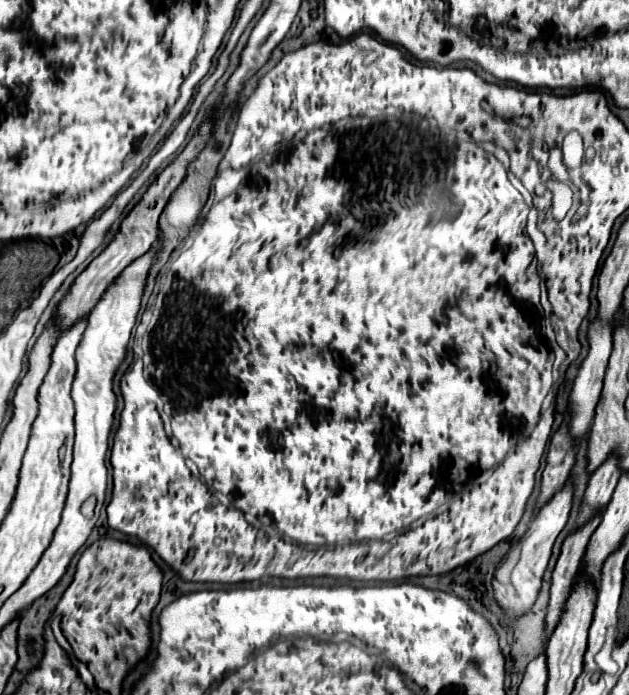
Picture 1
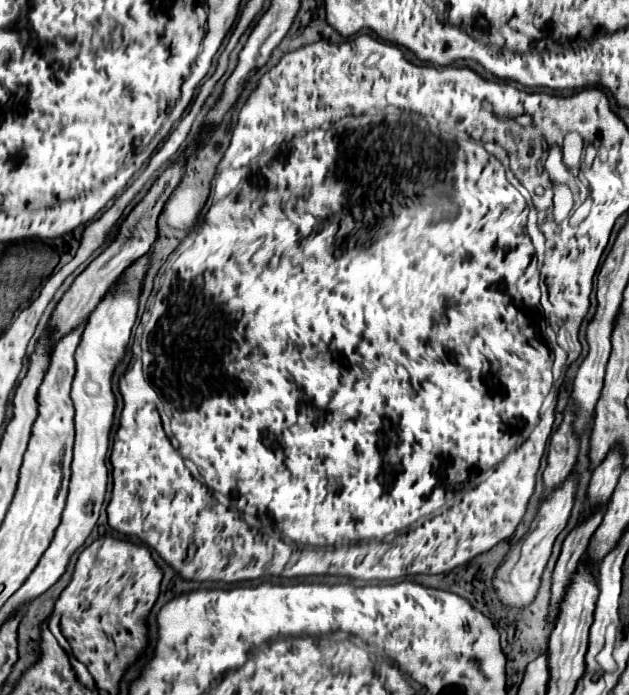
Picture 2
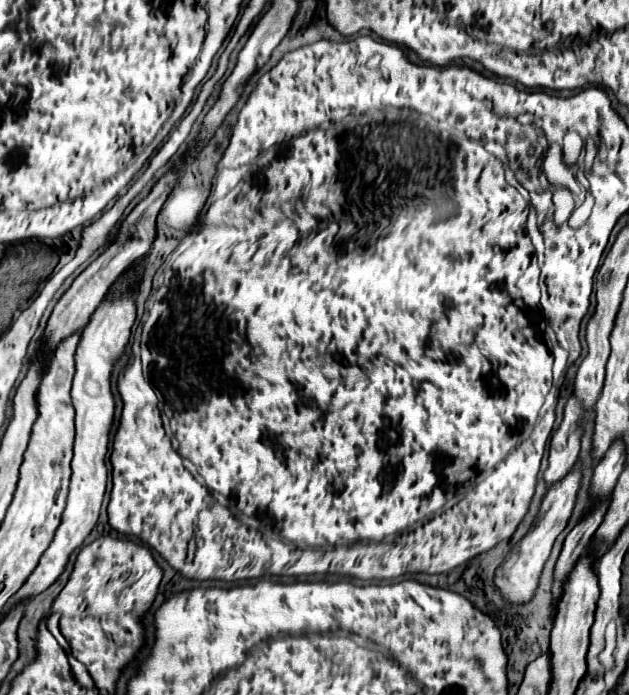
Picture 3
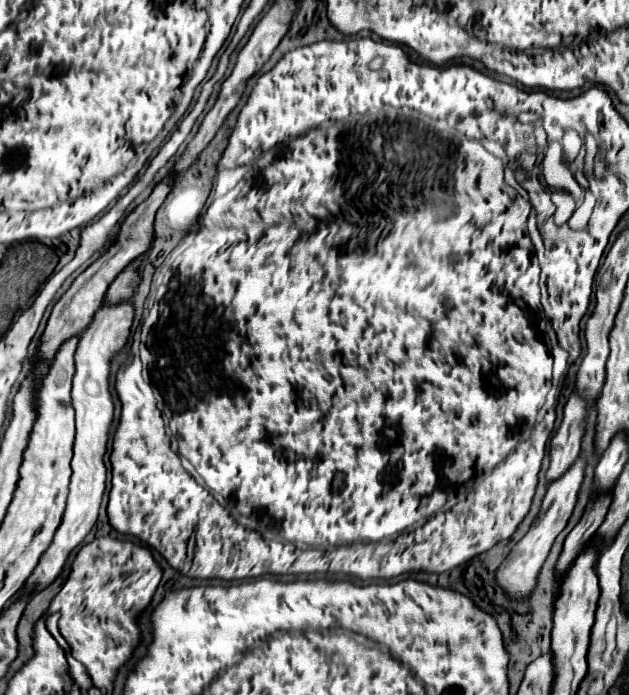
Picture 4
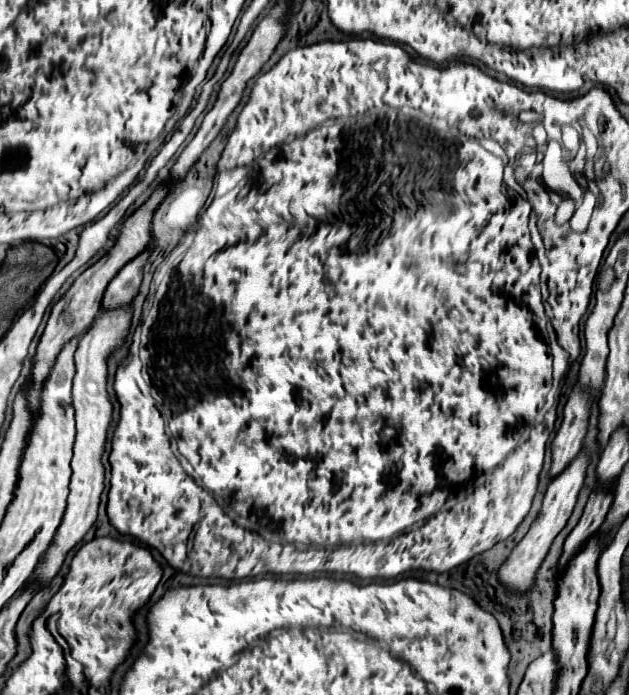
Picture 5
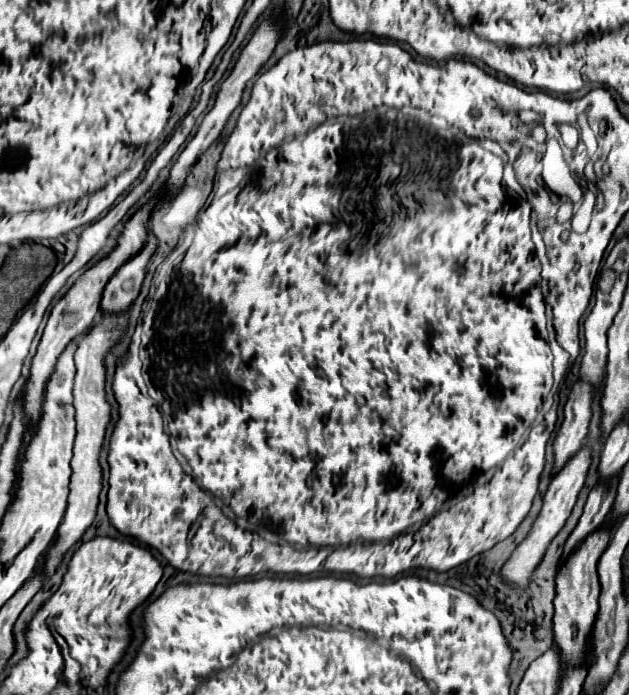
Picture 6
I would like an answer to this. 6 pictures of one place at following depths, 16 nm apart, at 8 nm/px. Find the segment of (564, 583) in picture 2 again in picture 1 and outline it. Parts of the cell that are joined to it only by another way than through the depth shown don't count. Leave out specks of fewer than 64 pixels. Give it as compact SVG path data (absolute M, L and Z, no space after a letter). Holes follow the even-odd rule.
M596 516L596 520L590 520L588 526L572 532L564 544L562 544L562 552L558 558L558 564L554 568L552 574L552 588L550 588L550 602L548 602L548 612L544 618L544 632L546 632L546 642L548 636L552 636L552 632L556 630L556 624L562 620L564 614L564 604L572 592L572 584L576 578L576 572L580 568L582 556L584 556L584 548L592 536L592 532L598 528L600 524L600 516Z

